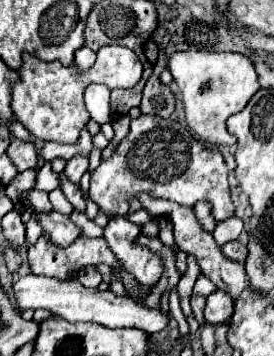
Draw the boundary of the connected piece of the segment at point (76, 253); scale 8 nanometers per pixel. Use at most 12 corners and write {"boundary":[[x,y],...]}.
{"boundary":[[41,235],[29,247],[31,271],[69,279],[101,263],[119,269],[127,291],[139,287],[103,237],[67,249]]}

